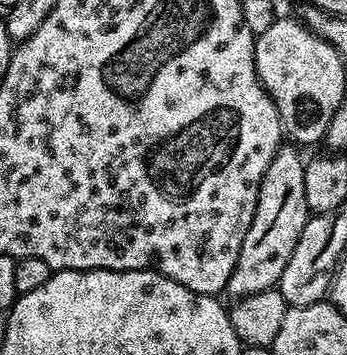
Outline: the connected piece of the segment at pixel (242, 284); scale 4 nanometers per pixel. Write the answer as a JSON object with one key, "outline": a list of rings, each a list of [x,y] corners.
{"outline":[[[281,145],[273,161],[269,161],[265,177],[261,177],[253,225],[249,225],[245,241],[241,241],[237,265],[233,265],[233,273],[227,282],[226,294],[232,295],[232,300],[238,301],[253,293],[272,290],[278,284],[281,273],[285,273],[285,265],[289,265],[293,249],[297,249],[301,229],[305,229],[309,218],[305,201],[305,159],[299,156],[298,150],[300,148],[295,145]]]}

